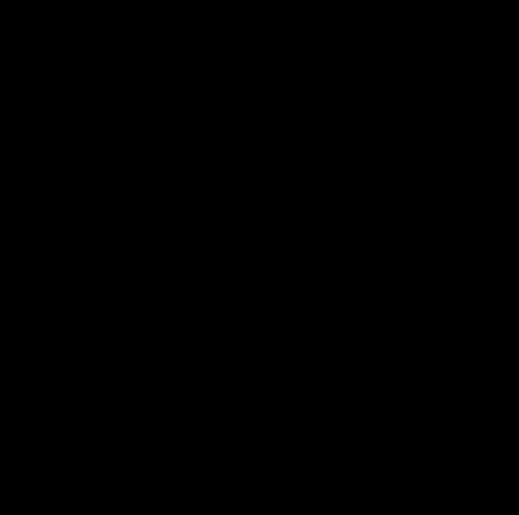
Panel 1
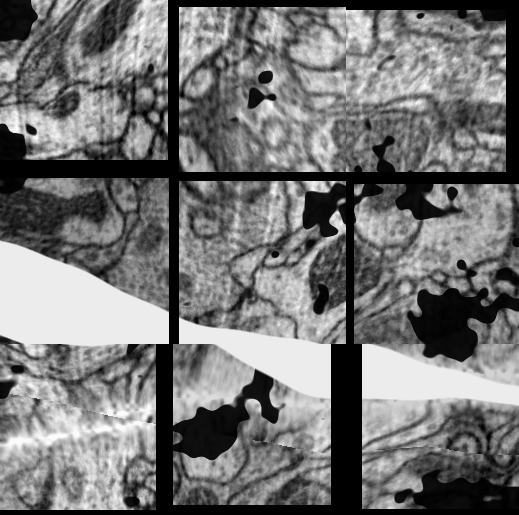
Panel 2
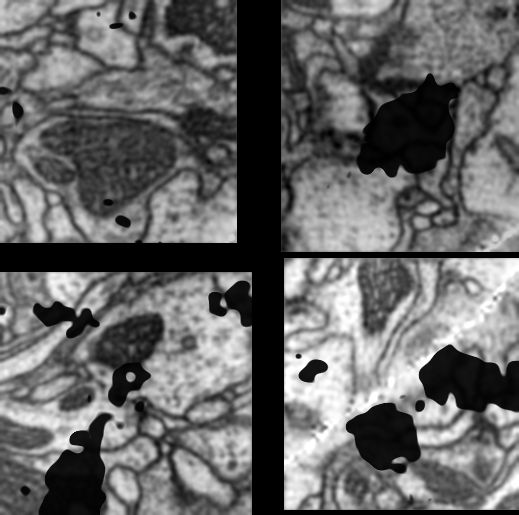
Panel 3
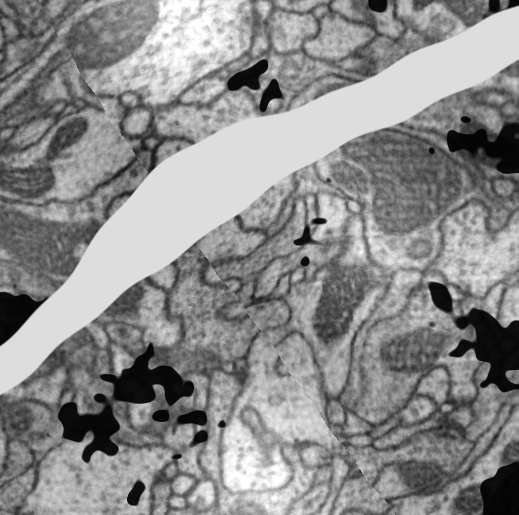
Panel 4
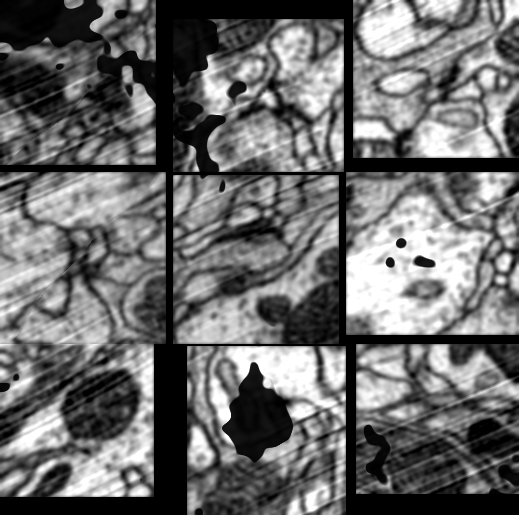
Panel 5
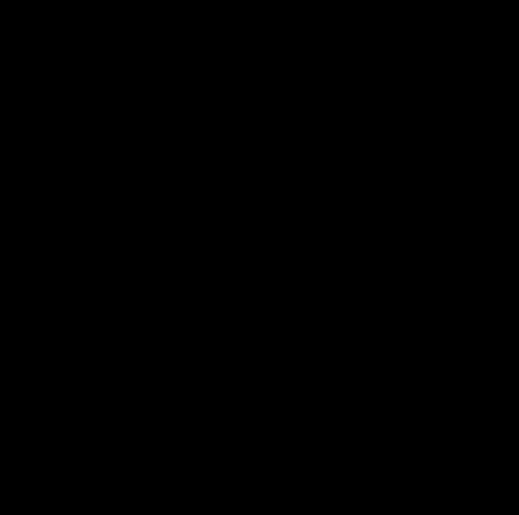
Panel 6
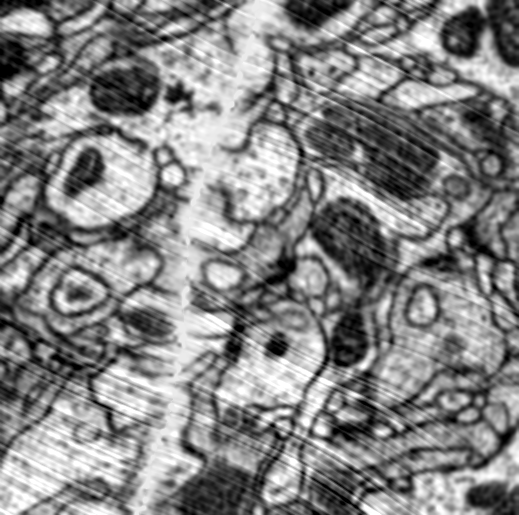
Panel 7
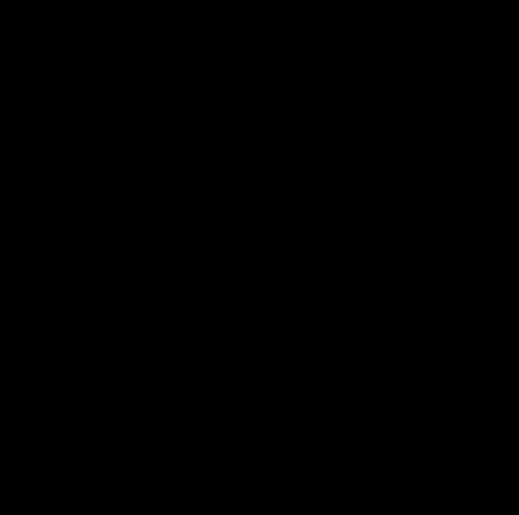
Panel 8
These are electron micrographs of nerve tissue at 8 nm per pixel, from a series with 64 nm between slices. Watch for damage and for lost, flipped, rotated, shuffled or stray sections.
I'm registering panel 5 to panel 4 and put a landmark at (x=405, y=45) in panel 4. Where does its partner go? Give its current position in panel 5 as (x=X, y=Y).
(x=445, y=395)

